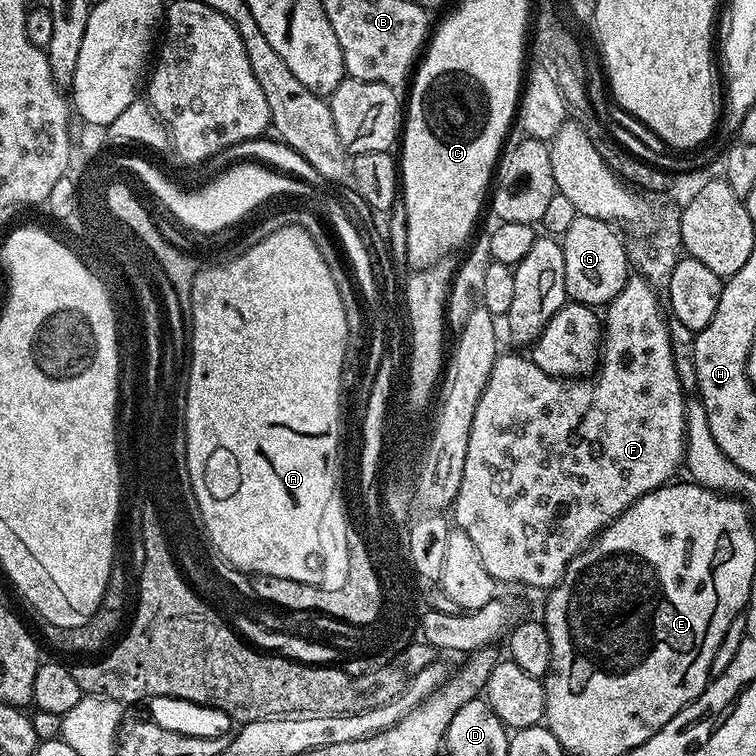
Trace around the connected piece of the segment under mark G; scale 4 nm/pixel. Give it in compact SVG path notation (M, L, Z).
M576 215L562 237L566 258L568 300L589 306L606 306L624 289L630 275L630 252L615 227L606 220Z

